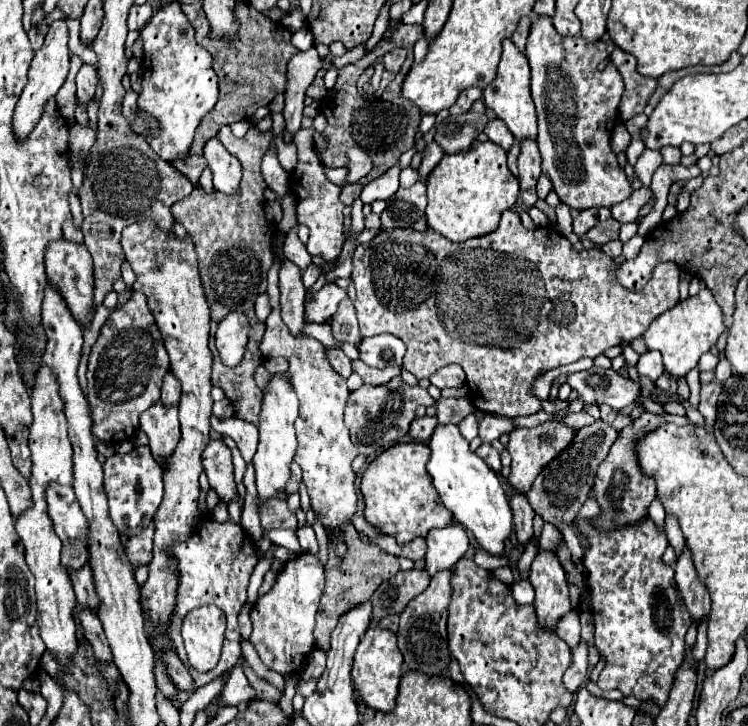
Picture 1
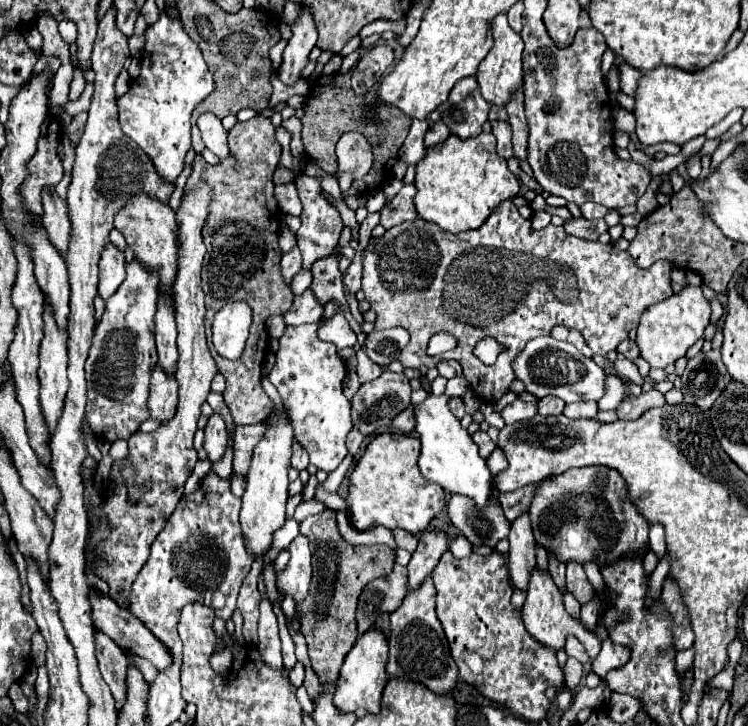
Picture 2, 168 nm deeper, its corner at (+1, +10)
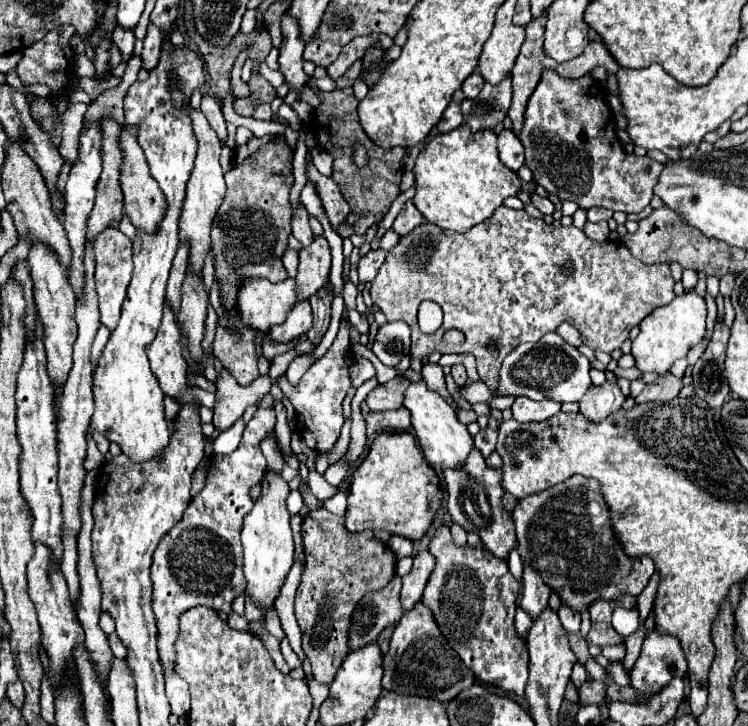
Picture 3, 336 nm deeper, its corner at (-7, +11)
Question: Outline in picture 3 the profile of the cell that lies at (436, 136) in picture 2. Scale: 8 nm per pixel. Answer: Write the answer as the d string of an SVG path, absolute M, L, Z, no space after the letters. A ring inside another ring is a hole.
M451 102L451 104L445 108L443 118L441 118L441 122L437 124L437 130L439 130L439 132L451 132L451 130L455 130L457 126L461 126L461 122L463 122L463 116L461 116L459 104L457 104L457 102Z

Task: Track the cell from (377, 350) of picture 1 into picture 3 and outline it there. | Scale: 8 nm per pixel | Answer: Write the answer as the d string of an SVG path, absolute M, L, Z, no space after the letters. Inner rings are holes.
M387 322L379 328L371 350L385 366L397 366L401 358L409 356L409 346L411 346L409 326L405 322Z

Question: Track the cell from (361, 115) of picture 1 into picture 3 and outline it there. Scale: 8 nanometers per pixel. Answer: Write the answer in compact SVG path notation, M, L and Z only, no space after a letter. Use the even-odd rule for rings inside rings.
M353 88L321 92L319 96L321 96L321 106L315 110L311 128L317 134L319 146L333 156L333 174L331 174L331 178L339 184L343 198L351 206L351 214L365 214L363 218L359 218L353 224L355 234L363 236L369 230L369 226L379 224L383 220L383 216L388 212L393 200L395 200L395 196L399 196L399 192L401 192L399 190L399 182L401 182L401 174L403 174L401 160L405 156L405 148L383 150L383 148L375 146L367 138L367 134L359 126L359 118L357 118L359 100L355 98ZM355 144L357 146L361 144L365 148L367 156L369 156L369 164L365 168L359 168L353 162Z

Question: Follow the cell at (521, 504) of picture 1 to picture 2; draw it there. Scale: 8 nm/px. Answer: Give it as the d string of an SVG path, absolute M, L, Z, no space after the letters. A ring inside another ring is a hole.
M523 513L511 523L509 533L509 575L517 589L527 589L529 573L535 565L535 541L533 541L533 529L529 525L529 515Z

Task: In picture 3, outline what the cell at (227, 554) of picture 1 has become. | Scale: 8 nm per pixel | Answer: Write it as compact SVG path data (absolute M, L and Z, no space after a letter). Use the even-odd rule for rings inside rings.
M259 408L247 422L239 448L231 454L217 454L211 458L205 488L191 500L183 518L163 536L153 554L153 612L159 628L157 648L165 672L173 672L173 644L179 636L179 616L195 606L231 612L233 598L245 592L239 534L243 518L253 508L251 488L261 484L261 476L267 470L267 460L259 442L269 428L275 428L275 410Z

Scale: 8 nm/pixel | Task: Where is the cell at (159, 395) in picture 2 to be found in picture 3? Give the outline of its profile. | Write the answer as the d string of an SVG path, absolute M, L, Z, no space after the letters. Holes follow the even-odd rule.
M165 302L163 320L153 344L147 346L147 356L151 362L151 370L157 376L161 390L177 400L177 396L187 388L187 360L183 358L181 330L175 322L175 314Z

